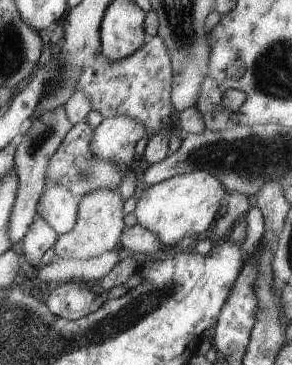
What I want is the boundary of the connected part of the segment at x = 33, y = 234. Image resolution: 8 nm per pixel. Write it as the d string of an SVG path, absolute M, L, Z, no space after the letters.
M37 218L31 223L25 237L22 238L22 250L29 260L41 260L41 257L58 239L55 229L44 219Z

